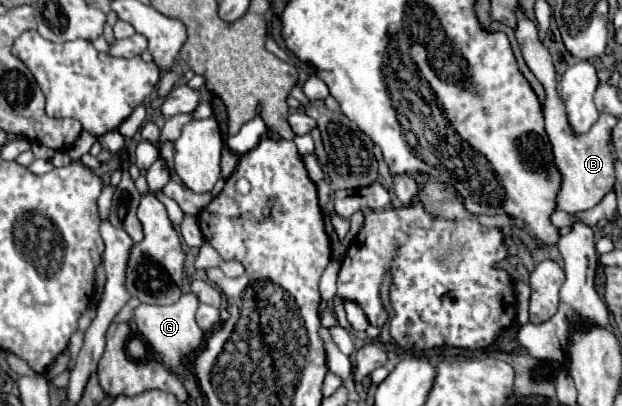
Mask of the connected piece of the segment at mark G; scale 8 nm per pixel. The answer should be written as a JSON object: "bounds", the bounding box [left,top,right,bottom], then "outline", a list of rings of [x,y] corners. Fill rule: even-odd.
{"bounds":[134,293,204,377],"outline":[[[182,293],[182,297],[172,303],[172,305],[146,305],[140,303],[134,309],[134,321],[136,321],[136,329],[140,331],[140,335],[144,335],[144,339],[150,343],[150,347],[158,353],[158,357],[174,371],[184,371],[186,375],[192,377],[190,369],[186,367],[186,355],[194,353],[196,349],[200,349],[200,345],[204,343],[204,333],[202,329],[196,325],[194,321],[194,313],[198,307],[198,299],[194,293]]]}

